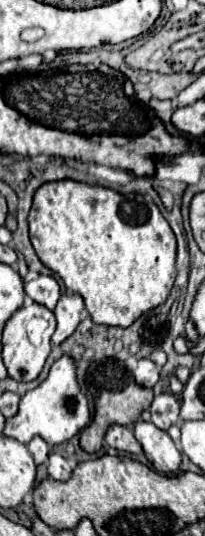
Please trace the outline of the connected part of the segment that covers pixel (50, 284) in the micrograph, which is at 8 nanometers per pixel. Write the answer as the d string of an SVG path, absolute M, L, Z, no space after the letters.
M38 276L30 282L26 282L24 290L34 302L44 304L48 310L54 310L56 302L60 298L60 286L54 276Z

